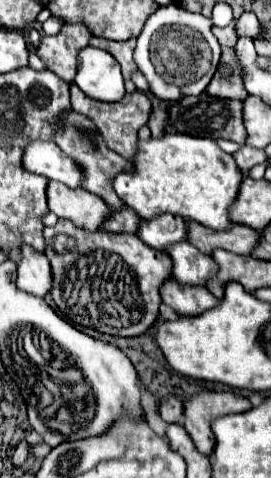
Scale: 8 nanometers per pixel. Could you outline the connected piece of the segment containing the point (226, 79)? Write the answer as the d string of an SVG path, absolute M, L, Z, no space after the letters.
M223 47L221 63L207 87L207 93L221 99L245 99L247 91L243 87L239 63L235 59L235 51L229 47Z

